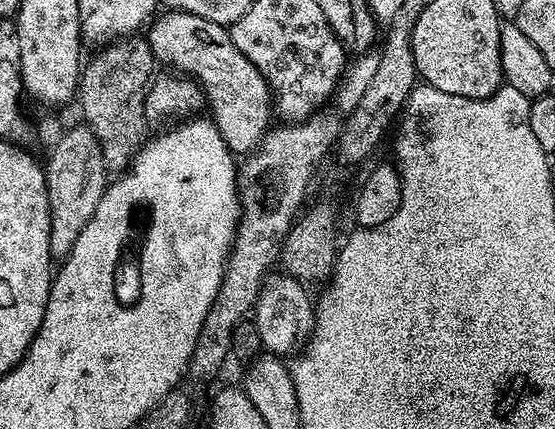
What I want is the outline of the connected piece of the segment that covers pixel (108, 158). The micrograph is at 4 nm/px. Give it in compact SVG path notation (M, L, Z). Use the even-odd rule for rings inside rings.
M126 35L108 45L98 48L93 58L84 62L81 71L81 80L75 94L76 100L81 100L81 113L84 124L99 139L99 147L103 155L103 163L110 174L120 175L133 164L133 157L147 140L145 128L147 122L144 115L144 99L146 89L149 88L151 78L154 76L155 58L148 40L141 35Z

